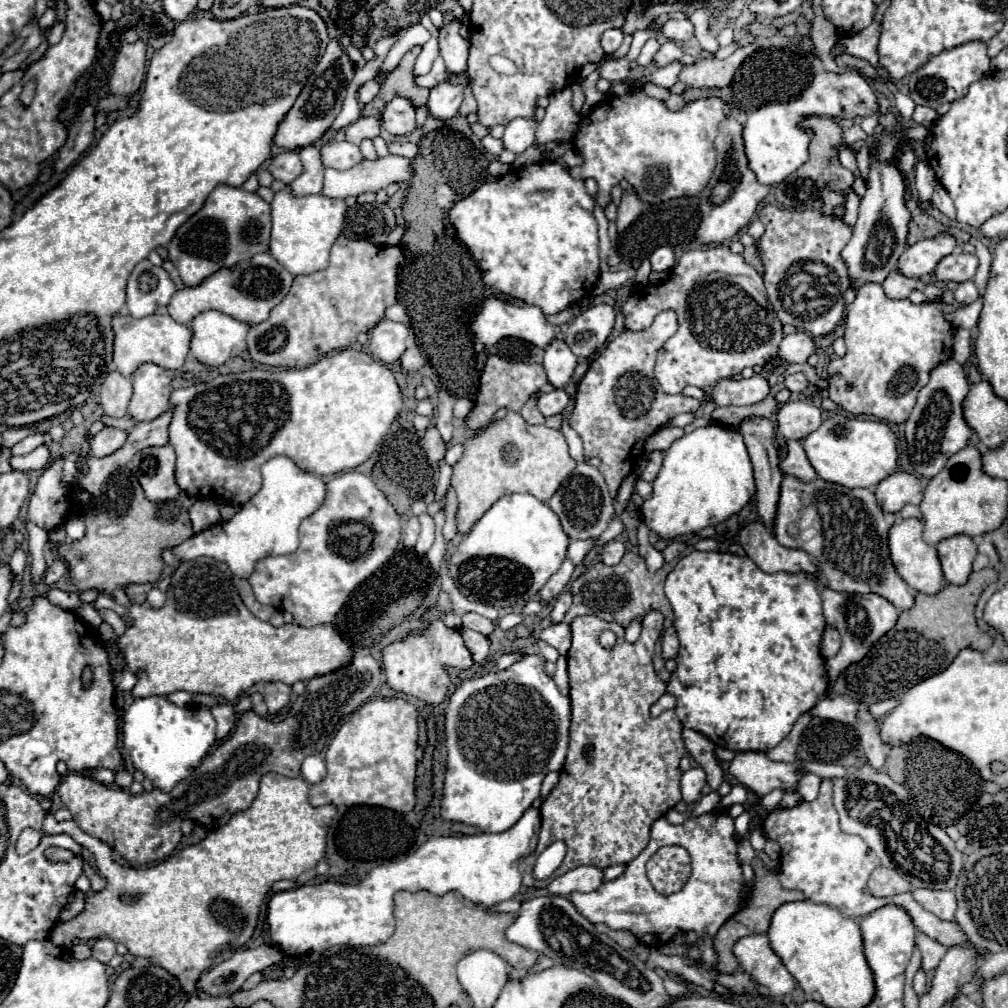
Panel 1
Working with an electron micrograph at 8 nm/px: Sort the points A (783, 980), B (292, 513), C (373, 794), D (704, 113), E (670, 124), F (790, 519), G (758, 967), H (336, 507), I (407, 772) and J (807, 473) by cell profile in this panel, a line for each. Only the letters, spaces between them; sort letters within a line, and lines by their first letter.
A G
B
C I
D E
F
H
J

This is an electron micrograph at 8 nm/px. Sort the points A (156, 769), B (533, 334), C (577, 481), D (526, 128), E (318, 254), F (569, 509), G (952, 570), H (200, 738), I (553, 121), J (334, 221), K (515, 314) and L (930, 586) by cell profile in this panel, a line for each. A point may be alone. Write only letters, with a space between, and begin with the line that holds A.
A H
B K
C F
D
E J
G
I
L

